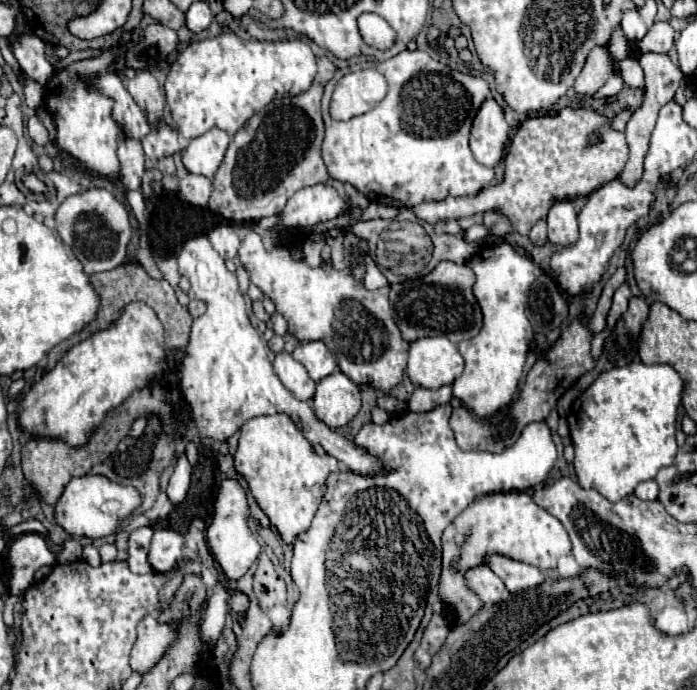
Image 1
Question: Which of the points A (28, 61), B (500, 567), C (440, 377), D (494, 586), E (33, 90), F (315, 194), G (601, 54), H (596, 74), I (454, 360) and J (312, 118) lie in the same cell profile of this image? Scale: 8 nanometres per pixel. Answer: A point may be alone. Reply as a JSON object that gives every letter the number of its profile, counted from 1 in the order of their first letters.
{"A":1,"B":2,"C":3,"D":4,"E":5,"F":6,"G":7,"H":7,"I":3,"J":8}

